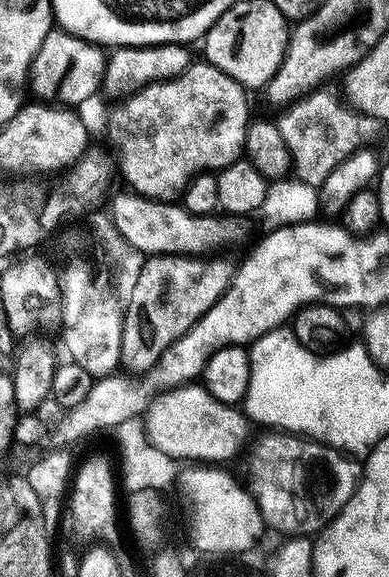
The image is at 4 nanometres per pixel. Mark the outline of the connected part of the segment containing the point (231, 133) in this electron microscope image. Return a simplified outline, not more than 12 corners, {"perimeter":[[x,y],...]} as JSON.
{"perimeter":[[220,68],[125,99],[110,122],[131,191],[181,199],[243,157],[247,91]]}

